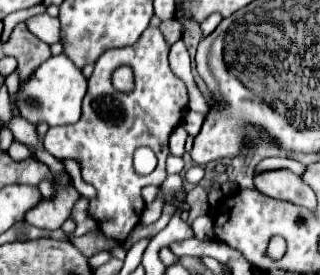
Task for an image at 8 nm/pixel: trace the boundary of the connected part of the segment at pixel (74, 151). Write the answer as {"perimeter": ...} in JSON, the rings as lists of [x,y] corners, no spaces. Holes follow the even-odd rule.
{"perimeter":[[[147,28],[133,46],[103,52],[89,78],[81,120],[77,124],[49,128],[43,138],[43,146],[55,158],[73,158],[79,162],[83,180],[97,188],[97,198],[91,200],[89,214],[99,222],[99,228],[117,242],[123,242],[141,218],[145,208],[141,188],[149,184],[161,186],[165,182],[169,134],[187,110],[187,88],[171,72],[167,54],[169,44],[159,28]],[[121,64],[129,64],[135,72],[135,90],[131,94],[121,94],[111,86],[111,72]],[[139,146],[149,146],[157,154],[159,164],[149,176],[139,176],[133,170],[133,152]]]}

